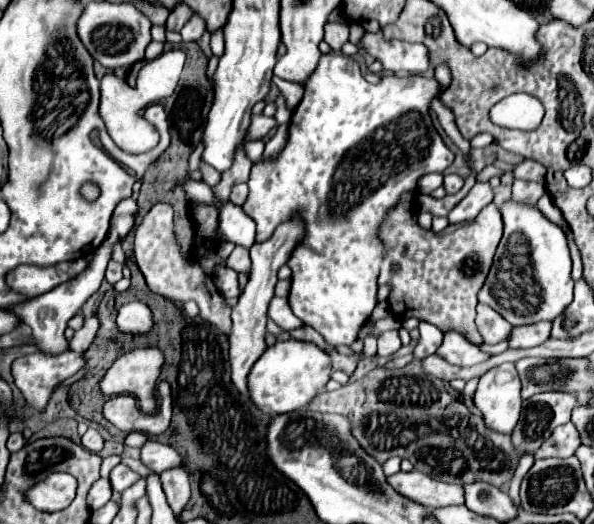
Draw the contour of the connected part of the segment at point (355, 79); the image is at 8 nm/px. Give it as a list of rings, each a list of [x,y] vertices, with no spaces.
[[[327,53],[321,55],[321,61],[317,65],[317,73],[313,73],[313,77],[309,79],[309,85],[305,85],[305,95],[301,99],[301,103],[297,105],[297,109],[293,111],[291,117],[291,127],[289,127],[289,141],[283,149],[283,153],[279,155],[279,159],[275,161],[267,161],[267,163],[255,163],[251,169],[251,177],[249,177],[249,197],[243,205],[243,211],[257,223],[257,241],[265,241],[271,237],[273,229],[281,223],[291,219],[293,215],[301,215],[305,221],[305,239],[301,241],[301,245],[297,245],[297,251],[293,251],[293,257],[289,259],[289,267],[293,271],[291,277],[291,293],[289,293],[289,307],[293,311],[295,317],[303,319],[305,325],[317,329],[331,347],[337,345],[351,345],[357,337],[357,331],[365,325],[365,321],[369,319],[373,307],[377,305],[377,275],[379,275],[379,265],[381,265],[381,257],[383,257],[383,245],[377,239],[377,229],[379,223],[385,219],[385,213],[397,205],[401,193],[405,191],[413,191],[417,187],[417,179],[425,173],[443,173],[451,163],[453,163],[453,153],[445,147],[443,139],[439,137],[439,133],[435,131],[431,117],[429,117],[429,103],[433,97],[439,97],[439,89],[437,89],[437,81],[435,79],[425,79],[425,77],[383,77],[381,83],[371,85],[363,79],[359,63],[353,57],[345,57],[341,53]]]

